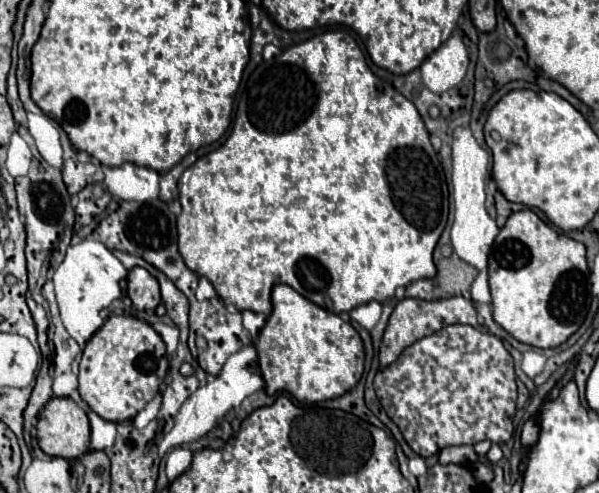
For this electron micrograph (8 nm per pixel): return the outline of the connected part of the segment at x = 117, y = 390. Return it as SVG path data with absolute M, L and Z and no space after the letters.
M111 314L87 342L79 362L79 394L101 418L121 422L135 418L155 398L167 376L165 342L143 320Z

